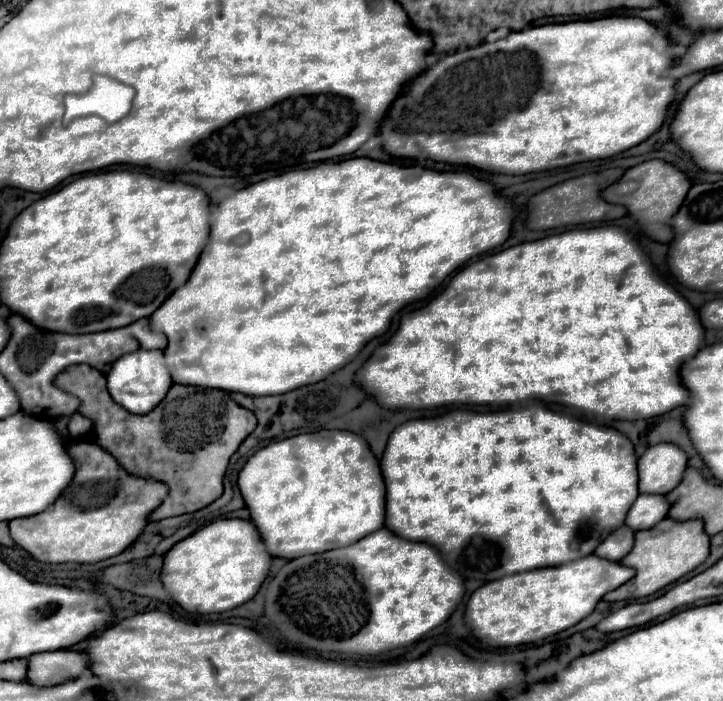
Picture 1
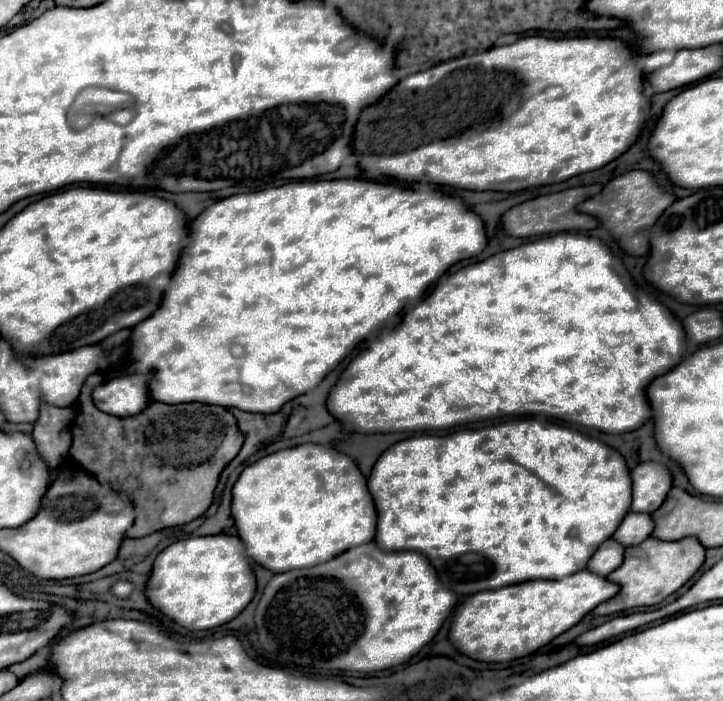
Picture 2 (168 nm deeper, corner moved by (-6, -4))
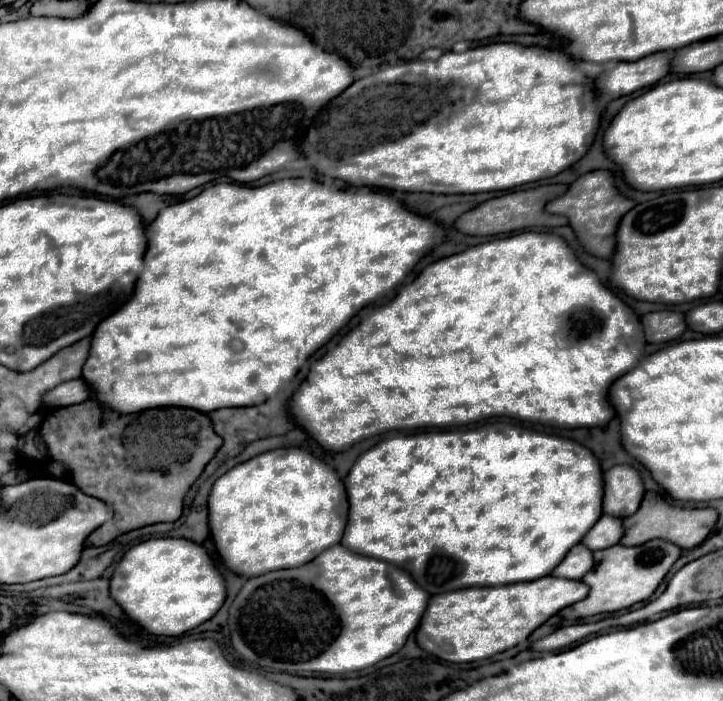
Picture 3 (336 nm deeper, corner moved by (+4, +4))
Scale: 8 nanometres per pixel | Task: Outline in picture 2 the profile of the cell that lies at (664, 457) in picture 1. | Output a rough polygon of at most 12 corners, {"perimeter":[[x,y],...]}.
{"perimeter":[[660,462],[632,470],[632,512],[656,512],[672,488]]}

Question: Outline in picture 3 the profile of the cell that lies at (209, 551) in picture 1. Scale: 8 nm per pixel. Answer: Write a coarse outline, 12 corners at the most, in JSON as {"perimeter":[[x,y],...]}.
{"perimeter":[[150,538],[120,558],[110,596],[148,634],[220,610],[202,546]]}

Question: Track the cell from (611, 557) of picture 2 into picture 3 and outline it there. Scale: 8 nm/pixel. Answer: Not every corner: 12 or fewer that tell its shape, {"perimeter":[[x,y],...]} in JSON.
{"perimeter":[[570,548],[552,576],[580,580],[592,568],[592,552]]}

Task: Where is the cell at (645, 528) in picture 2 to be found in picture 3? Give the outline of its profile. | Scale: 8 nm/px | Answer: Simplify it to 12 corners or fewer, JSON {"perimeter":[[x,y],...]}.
{"perimeter":[[602,516],[580,540],[586,548],[604,550],[620,542],[622,520]]}

